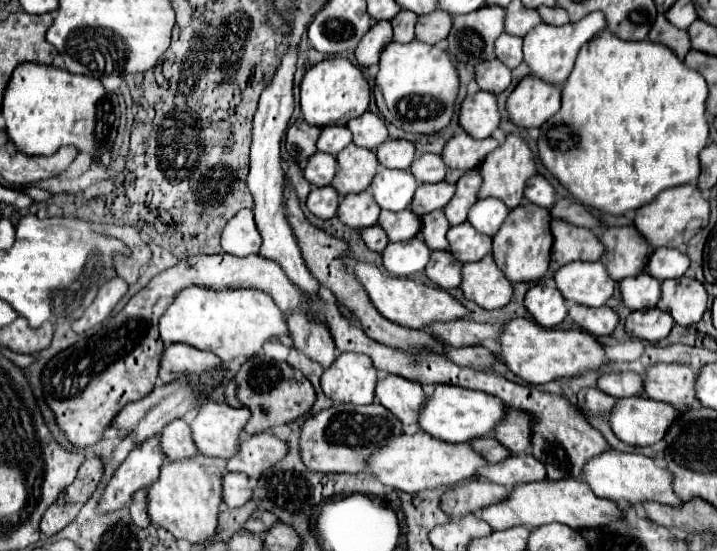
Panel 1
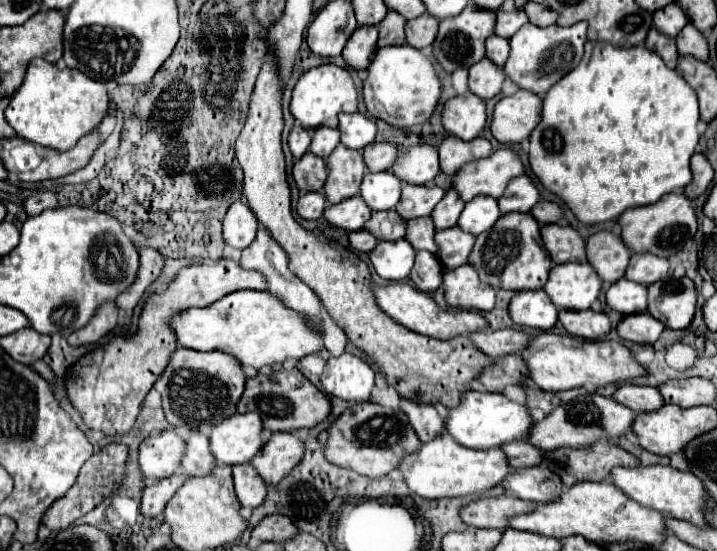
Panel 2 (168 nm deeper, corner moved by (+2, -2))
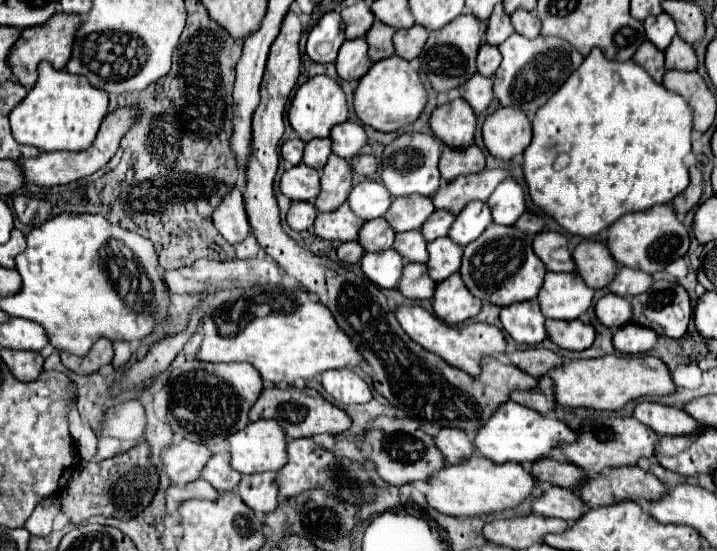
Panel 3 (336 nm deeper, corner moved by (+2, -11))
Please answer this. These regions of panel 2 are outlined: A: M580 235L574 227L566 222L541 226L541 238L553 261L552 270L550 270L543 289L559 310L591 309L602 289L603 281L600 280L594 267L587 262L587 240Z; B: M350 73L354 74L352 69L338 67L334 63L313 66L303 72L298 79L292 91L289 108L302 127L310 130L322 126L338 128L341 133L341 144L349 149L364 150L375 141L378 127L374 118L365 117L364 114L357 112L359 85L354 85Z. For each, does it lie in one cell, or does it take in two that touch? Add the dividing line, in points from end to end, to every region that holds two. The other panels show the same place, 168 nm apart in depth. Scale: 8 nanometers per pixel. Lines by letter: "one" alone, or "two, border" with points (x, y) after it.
A: two, border (587, 262), (569, 261), (553, 264)
B: two, border (357, 112), (341, 112), (338, 115), (338, 127)

